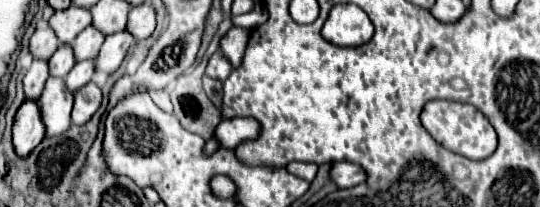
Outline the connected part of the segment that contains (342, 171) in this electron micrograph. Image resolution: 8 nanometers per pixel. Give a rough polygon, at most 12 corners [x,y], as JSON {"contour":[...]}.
{"contour":[[332,163],[330,179],[338,189],[362,183],[366,173],[354,163]]}

